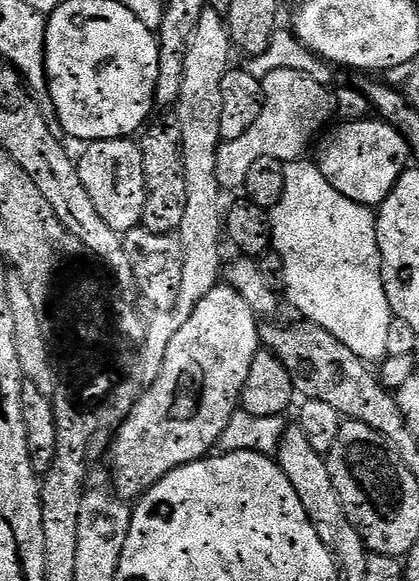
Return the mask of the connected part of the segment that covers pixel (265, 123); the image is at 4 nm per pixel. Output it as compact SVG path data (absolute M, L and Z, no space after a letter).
M280 69L270 73L262 83L264 105L262 114L258 114L258 122L254 122L254 126L250 126L250 130L246 130L242 138L223 141L218 150L216 177L221 189L243 189L246 174L250 174L250 166L254 166L258 158L278 158L285 162L301 159L305 155L304 151L308 147L309 151L317 137L333 123L333 93L314 78L299 73L298 70Z

